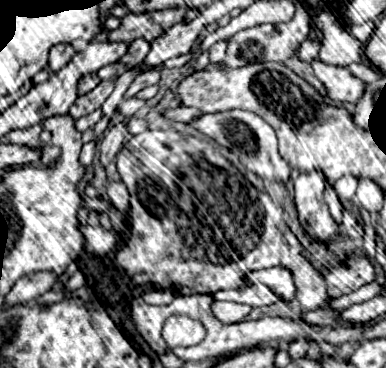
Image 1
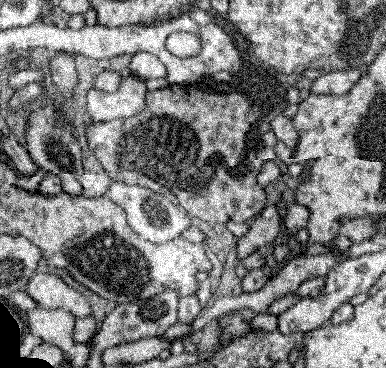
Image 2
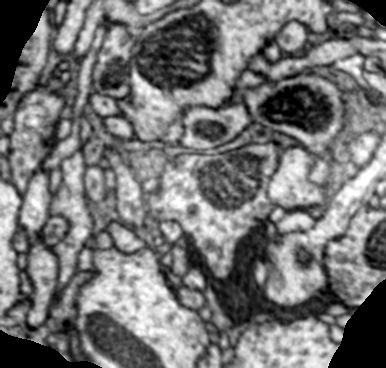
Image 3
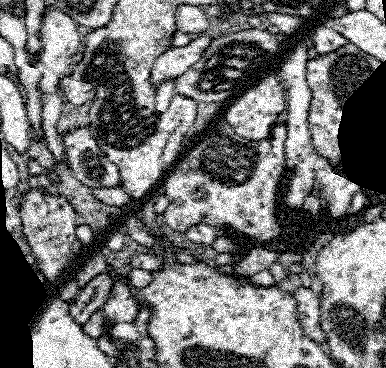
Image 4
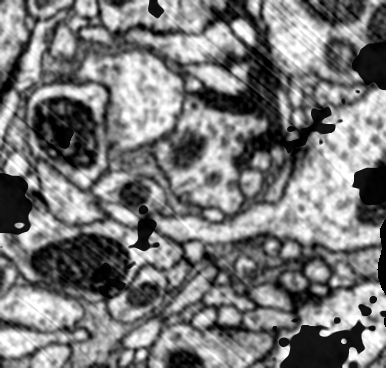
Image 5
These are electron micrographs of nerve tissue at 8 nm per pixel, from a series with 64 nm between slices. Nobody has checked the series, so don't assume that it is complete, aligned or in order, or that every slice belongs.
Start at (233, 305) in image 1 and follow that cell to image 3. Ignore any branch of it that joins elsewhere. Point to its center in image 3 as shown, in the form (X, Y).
(298, 220)

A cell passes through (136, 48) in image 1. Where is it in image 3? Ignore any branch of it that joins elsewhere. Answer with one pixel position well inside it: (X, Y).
(61, 149)

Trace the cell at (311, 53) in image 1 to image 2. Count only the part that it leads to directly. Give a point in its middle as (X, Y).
(85, 327)

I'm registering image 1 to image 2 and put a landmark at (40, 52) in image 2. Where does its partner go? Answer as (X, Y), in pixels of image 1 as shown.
(339, 318)

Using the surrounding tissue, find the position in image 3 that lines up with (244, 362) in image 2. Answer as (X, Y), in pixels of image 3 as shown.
(22, 127)

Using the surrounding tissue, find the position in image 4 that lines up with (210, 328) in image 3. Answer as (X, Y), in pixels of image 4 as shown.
(290, 284)

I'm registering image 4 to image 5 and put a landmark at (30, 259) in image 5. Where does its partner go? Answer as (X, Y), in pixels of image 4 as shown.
(106, 39)

